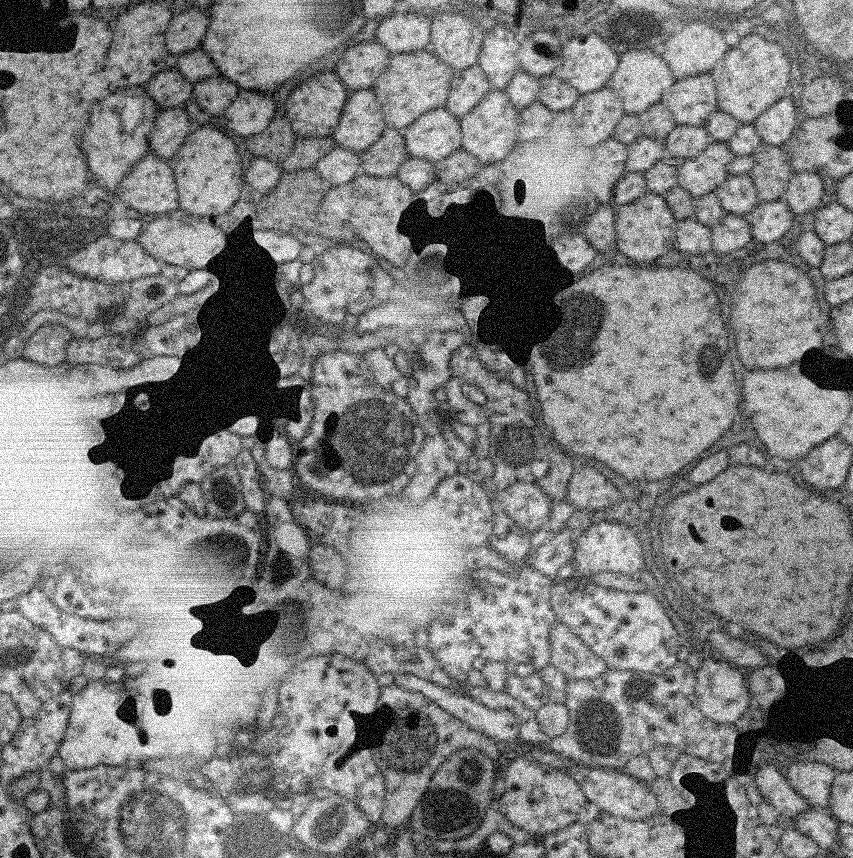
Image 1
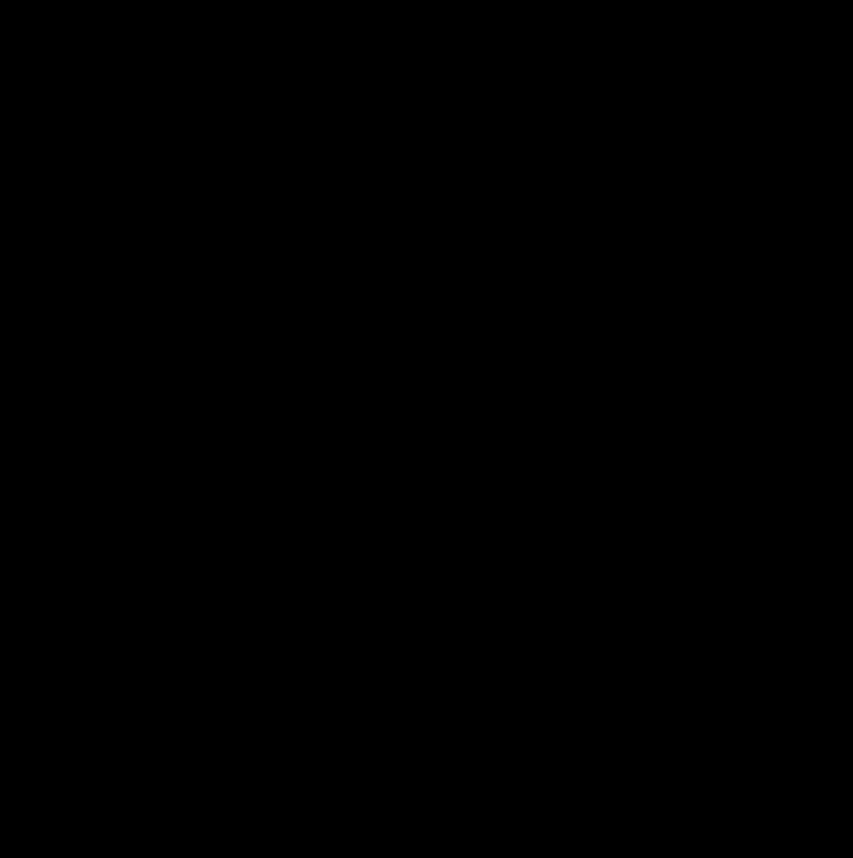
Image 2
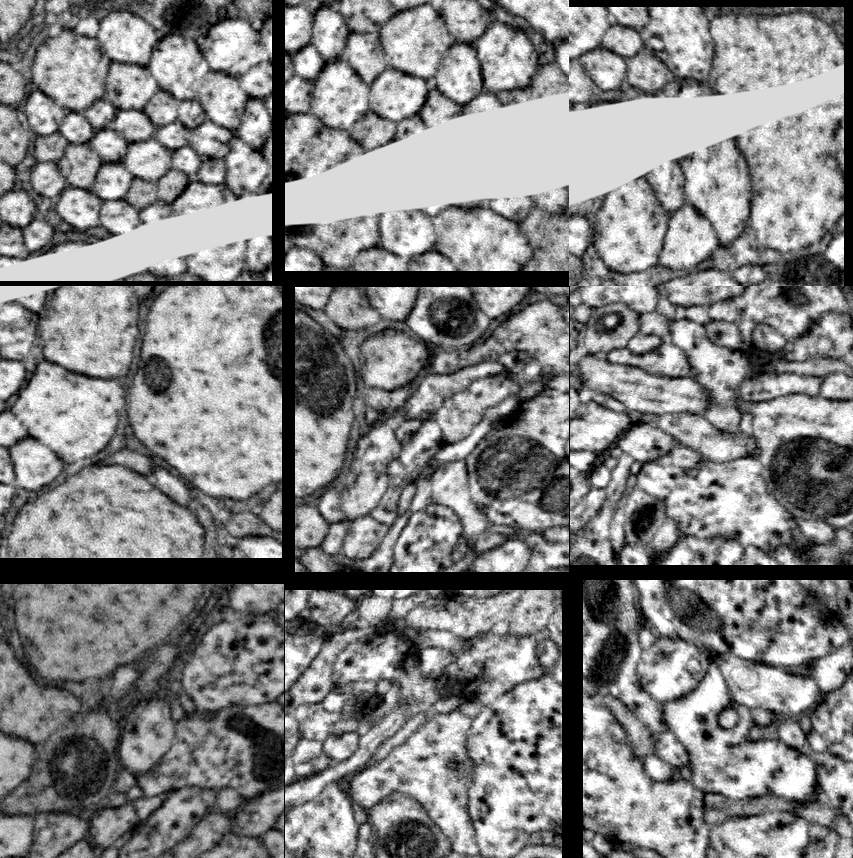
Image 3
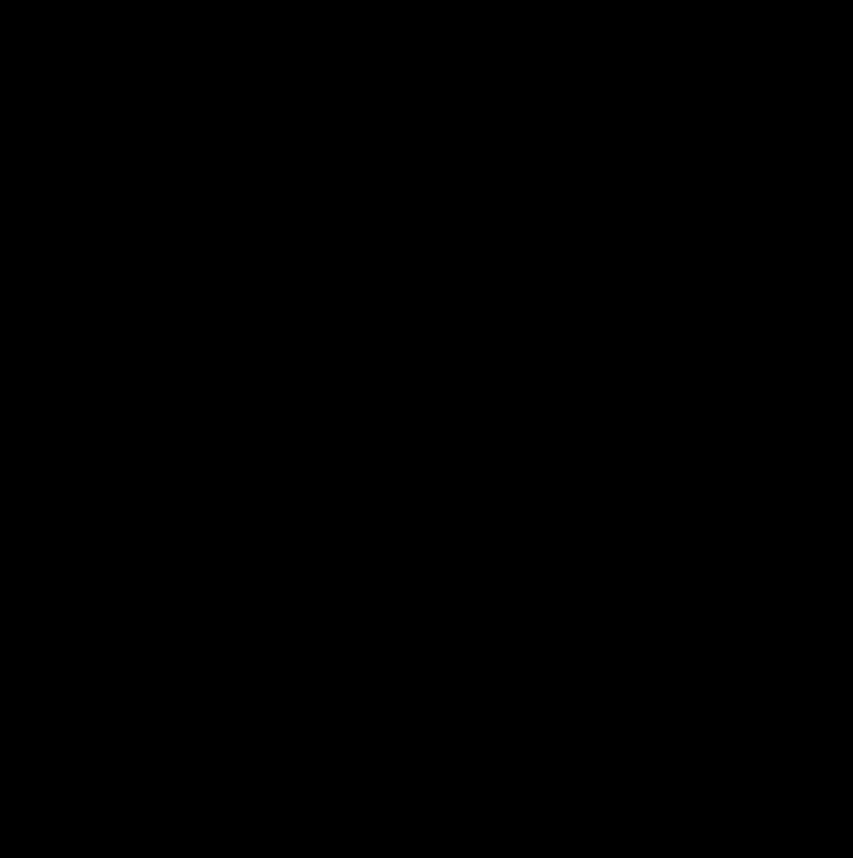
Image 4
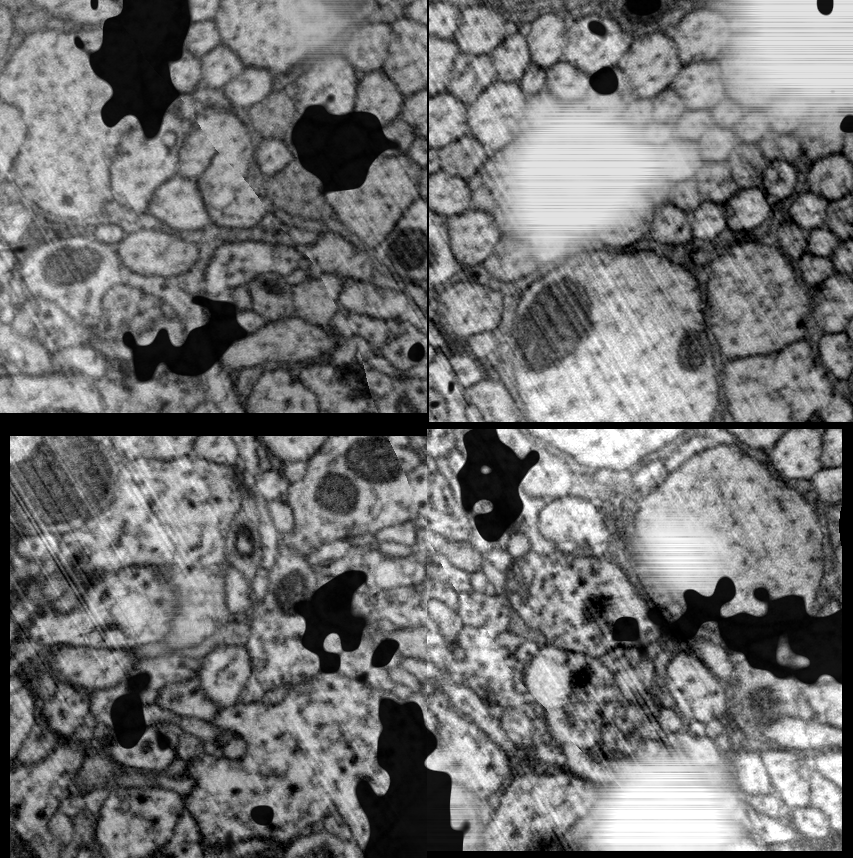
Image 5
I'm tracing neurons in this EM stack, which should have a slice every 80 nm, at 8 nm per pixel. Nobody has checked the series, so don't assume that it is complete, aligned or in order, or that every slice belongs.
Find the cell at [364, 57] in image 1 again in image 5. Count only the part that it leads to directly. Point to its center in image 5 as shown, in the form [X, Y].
[366, 50]

